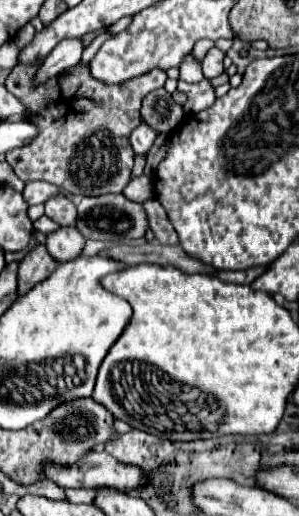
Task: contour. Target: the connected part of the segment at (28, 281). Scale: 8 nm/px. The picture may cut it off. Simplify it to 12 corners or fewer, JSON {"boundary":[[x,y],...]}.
{"boundary":[[39,243],[19,263],[19,293],[47,279],[59,263]]}

